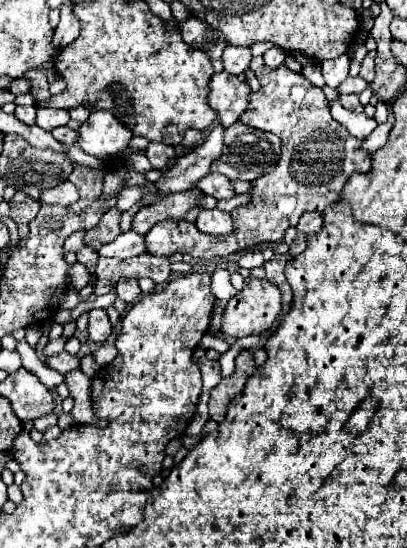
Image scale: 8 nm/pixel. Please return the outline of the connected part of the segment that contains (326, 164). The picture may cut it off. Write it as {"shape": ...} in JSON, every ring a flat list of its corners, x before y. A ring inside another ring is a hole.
{"shape":[[259,67,255,71,259,79,259,93,249,95,249,107,239,121,275,133,283,143,283,155,273,173,251,181,251,201,231,211,237,219,237,231,233,235,207,241,207,235,187,225,185,219,161,221,147,235,145,243,149,253,171,257,173,253,187,253,195,259,227,257,231,253,261,245,279,243,289,225,297,225,303,211,321,211,341,199,341,189,347,179,357,173,371,171,371,155,361,151,361,141,353,137,343,125,339,125,327,107,323,91,311,85,301,73,281,67]]}

